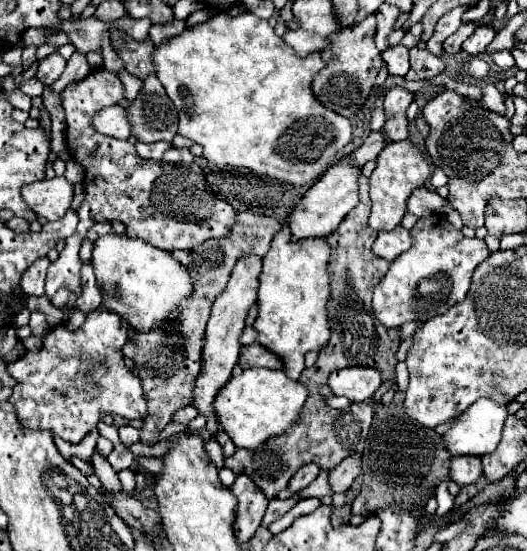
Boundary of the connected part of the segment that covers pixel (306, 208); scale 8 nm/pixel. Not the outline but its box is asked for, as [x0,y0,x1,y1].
[289,157,361,239]

